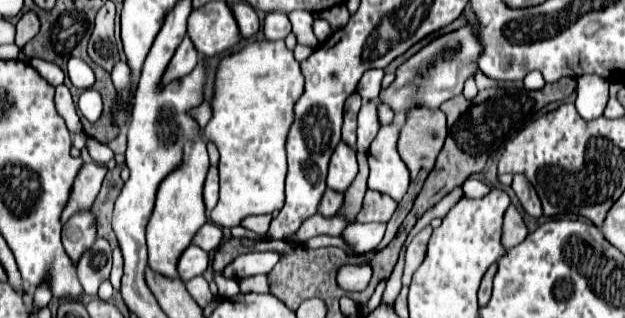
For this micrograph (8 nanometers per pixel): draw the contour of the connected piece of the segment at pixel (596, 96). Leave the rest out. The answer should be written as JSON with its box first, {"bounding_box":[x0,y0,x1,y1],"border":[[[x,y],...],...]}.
{"bounding_box":[576,75,609,121],"border":[[[596,75],[578,77],[576,109],[582,119],[592,121],[604,115],[604,107],[609,98],[609,85],[609,80],[596,77]]]}

